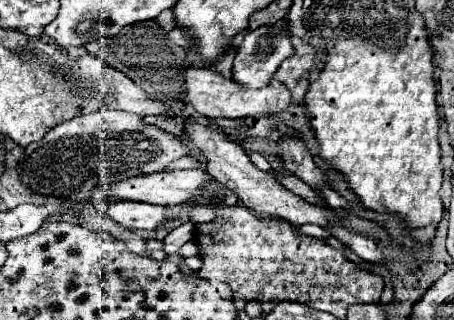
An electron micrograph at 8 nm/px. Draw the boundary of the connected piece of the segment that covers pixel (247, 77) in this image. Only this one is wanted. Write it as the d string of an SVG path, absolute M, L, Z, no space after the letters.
M286 18L274 26L262 26L262 28L250 30L244 36L244 42L238 46L238 54L234 58L234 68L232 68L232 78L250 88L262 88L262 86L270 84L270 78L278 70L280 62L294 56L294 46L292 46L290 38L292 38L290 26L288 26Z

